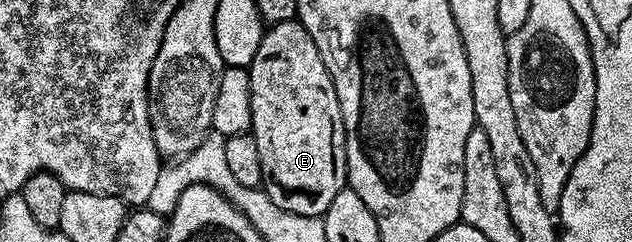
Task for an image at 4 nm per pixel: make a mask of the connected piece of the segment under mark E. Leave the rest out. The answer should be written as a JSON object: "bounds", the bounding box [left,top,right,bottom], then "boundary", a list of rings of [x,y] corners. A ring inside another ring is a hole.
{"bounds":[247,20,348,218],"boundary":[[[298,20],[269,25],[262,36],[262,44],[258,44],[258,52],[254,52],[254,60],[251,66],[247,67],[247,72],[250,76],[250,102],[252,108],[252,129],[250,133],[252,139],[258,144],[258,156],[264,173],[262,183],[264,193],[270,196],[270,200],[274,200],[274,204],[278,204],[278,208],[286,208],[286,212],[294,212],[298,216],[310,216],[311,218],[323,216],[330,208],[334,196],[338,196],[338,192],[345,189],[348,181],[348,161],[346,160],[344,121],[342,120],[342,108],[338,104],[338,92],[334,88],[330,72],[314,44],[314,40]]]}

